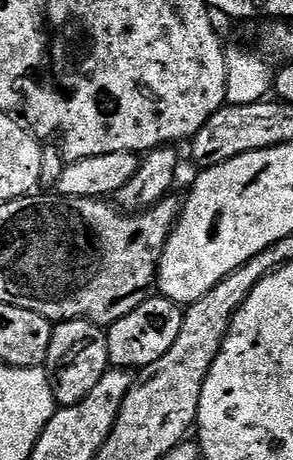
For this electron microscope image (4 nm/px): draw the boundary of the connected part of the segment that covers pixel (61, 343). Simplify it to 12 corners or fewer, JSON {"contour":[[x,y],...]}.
{"contour":[[55,323],[44,370],[58,407],[111,370],[106,331]]}

